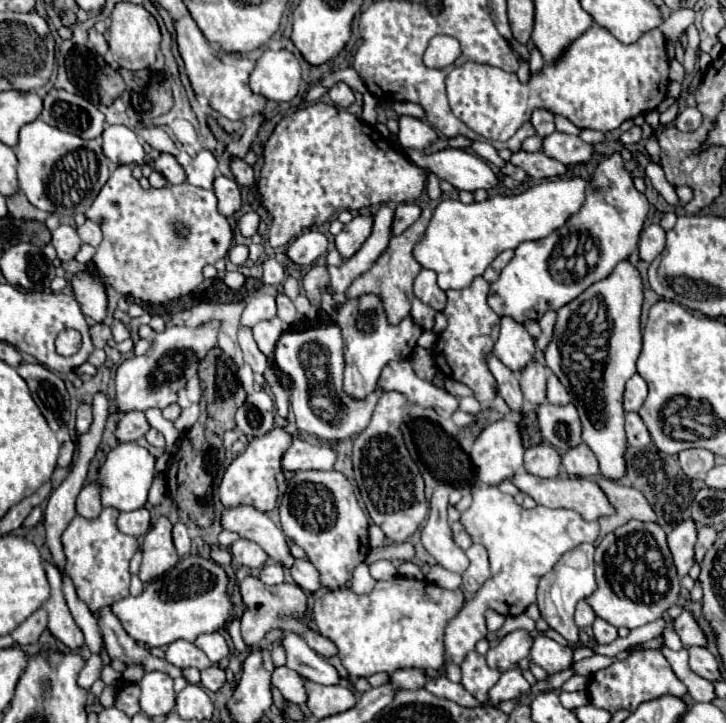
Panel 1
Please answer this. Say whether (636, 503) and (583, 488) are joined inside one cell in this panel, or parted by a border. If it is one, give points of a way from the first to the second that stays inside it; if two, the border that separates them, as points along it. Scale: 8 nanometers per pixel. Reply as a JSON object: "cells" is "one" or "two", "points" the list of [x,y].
{"cells":"two","points":[[598,521],[601,517],[611,516],[615,514],[615,508],[611,505],[610,498],[608,498],[607,496]]}

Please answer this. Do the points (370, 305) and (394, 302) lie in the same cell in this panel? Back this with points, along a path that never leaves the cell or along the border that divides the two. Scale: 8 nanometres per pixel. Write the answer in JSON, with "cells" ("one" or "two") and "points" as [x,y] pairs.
{"cells":"two","points":[[348,300],[358,299],[368,294],[380,297],[384,305],[387,321],[391,325],[398,325],[410,316]]}

